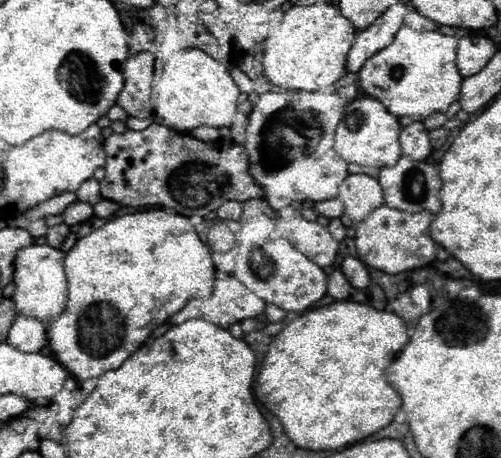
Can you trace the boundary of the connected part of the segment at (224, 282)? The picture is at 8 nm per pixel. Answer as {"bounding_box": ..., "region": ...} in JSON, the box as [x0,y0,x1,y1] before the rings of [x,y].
{"bounding_box":[169,276,265,328],"region":[[[225,276],[215,280],[213,294],[207,300],[193,298],[177,314],[169,318],[171,324],[181,324],[191,318],[205,318],[219,328],[229,328],[231,324],[257,316],[265,310],[265,302],[257,298],[245,284],[235,276]]]}

